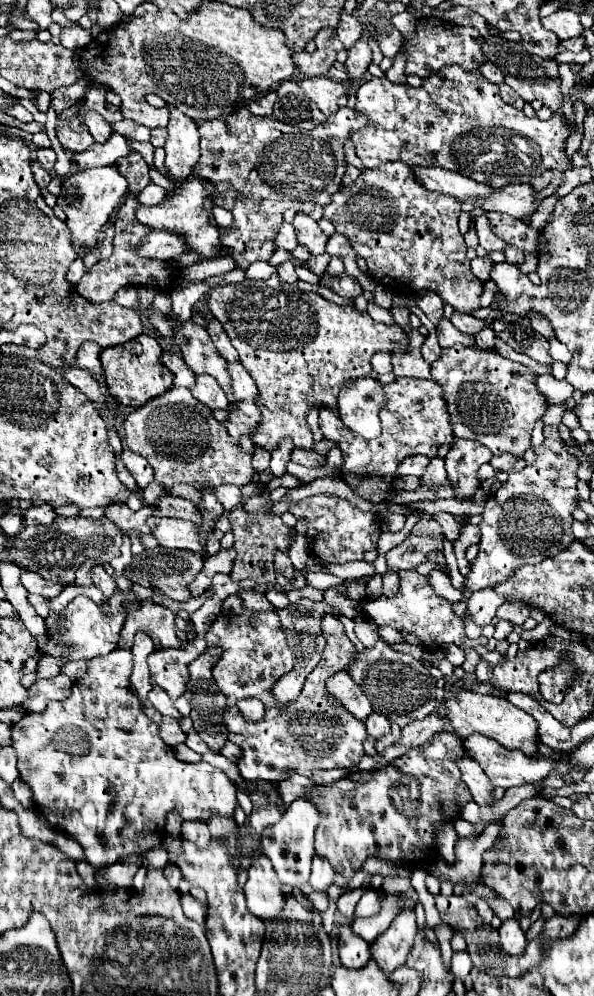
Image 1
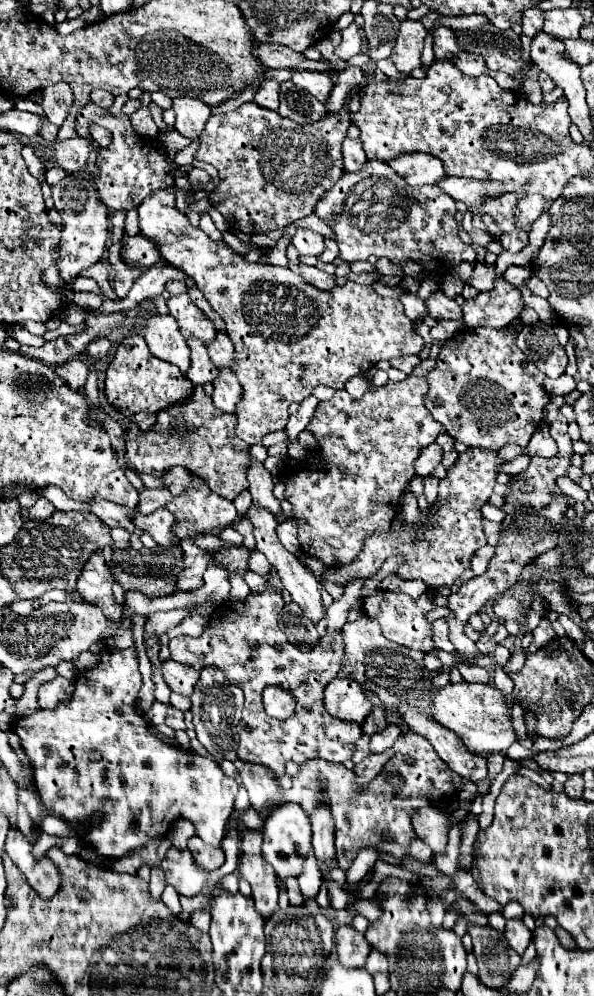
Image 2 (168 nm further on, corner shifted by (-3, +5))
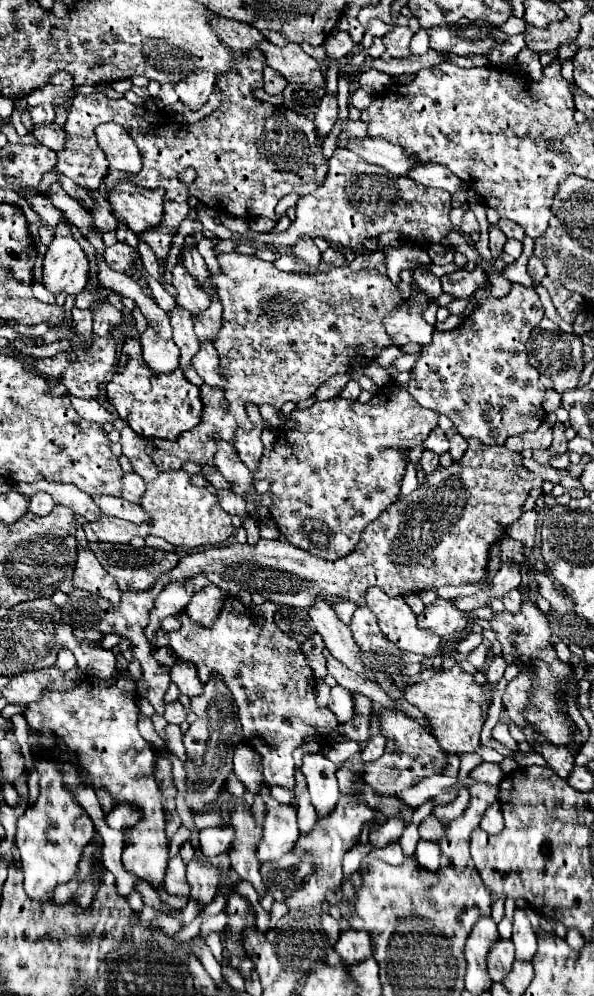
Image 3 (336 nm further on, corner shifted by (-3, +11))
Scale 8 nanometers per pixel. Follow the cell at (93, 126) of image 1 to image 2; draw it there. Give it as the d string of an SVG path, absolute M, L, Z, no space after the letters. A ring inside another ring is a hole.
M97 124L91 126L91 138L93 138L93 140L97 142L97 146L101 146L101 148L105 148L105 146L111 144L111 132L109 132L107 128L97 126Z

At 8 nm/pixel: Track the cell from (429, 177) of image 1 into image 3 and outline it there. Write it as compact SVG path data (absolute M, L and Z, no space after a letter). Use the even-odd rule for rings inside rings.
M365 138L361 142L347 144L349 150L357 152L361 158L369 160L371 164L379 164L385 170L389 170L395 176L407 176L409 170L419 166L421 162L415 156L407 156L401 146L393 146L385 140L373 140Z

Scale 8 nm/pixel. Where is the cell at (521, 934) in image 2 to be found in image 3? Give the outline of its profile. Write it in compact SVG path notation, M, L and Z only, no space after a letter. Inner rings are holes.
M521 908L515 910L513 916L513 936L511 936L513 944L515 944L515 958L517 960L531 960L537 952L537 936L525 916L525 912Z

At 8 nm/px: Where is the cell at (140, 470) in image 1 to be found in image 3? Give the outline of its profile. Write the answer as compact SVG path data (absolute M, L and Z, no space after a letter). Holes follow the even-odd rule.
M71 398L71 404L73 408L89 422L99 422L99 424L105 424L105 422L115 422L115 416L111 412L107 412L97 400L85 400L85 398Z

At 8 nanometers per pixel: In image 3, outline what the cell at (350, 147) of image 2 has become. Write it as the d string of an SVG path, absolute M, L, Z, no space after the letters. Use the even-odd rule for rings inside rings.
M361 120L359 122L347 122L345 124L345 132L339 136L337 146L345 148L347 142L351 142L351 140L363 140L365 136L367 136L367 128L365 128L365 124Z

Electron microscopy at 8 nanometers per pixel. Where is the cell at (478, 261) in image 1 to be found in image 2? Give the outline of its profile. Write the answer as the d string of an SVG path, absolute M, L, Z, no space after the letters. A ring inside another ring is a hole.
M475 264L473 274L471 274L471 280L467 284L473 286L475 290L479 290L479 292L493 290L493 280L495 280L493 270L495 268L491 264Z

